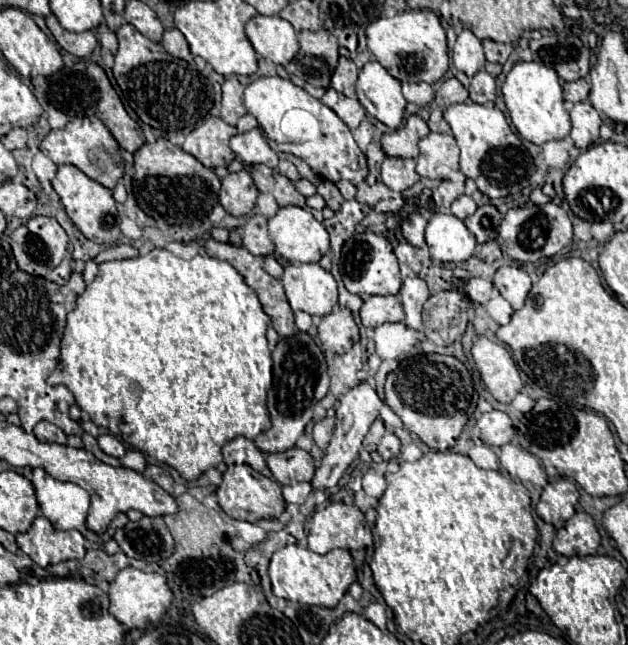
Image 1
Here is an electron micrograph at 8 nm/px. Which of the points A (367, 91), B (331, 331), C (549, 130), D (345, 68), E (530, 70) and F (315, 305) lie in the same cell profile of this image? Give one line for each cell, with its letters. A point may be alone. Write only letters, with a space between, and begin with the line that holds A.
A
B
C E
D
F

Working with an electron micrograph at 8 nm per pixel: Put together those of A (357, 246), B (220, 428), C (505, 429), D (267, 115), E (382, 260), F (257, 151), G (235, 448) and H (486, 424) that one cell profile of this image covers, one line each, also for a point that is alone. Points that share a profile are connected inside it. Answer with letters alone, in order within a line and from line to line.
A E
B
C H
D
F
G

